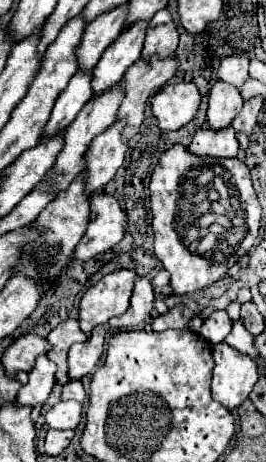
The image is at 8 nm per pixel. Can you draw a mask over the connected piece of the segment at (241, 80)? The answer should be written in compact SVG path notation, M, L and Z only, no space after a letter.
M243 55L223 57L219 65L219 79L225 83L233 83L241 89L249 79L249 59Z

